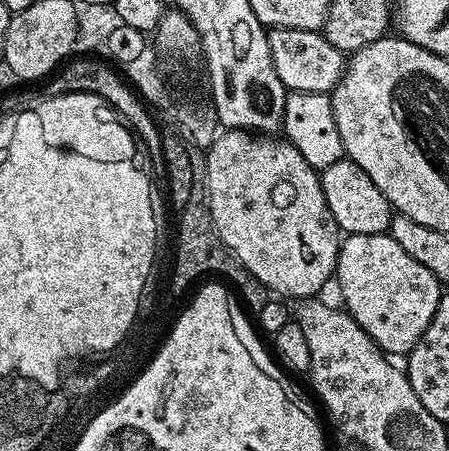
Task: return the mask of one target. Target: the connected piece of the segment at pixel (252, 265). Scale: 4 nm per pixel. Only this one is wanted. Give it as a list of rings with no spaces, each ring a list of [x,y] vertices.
[[[230,129],[222,132],[216,141],[207,149],[205,153],[205,182],[209,188],[207,194],[207,204],[211,211],[211,219],[217,228],[219,239],[229,248],[229,252],[236,257],[237,261],[252,277],[265,286],[270,294],[276,295],[281,299],[290,299],[289,297],[301,297],[300,299],[313,299],[318,296],[317,293],[325,284],[334,280],[337,271],[337,256],[341,250],[343,234],[338,229],[335,219],[331,215],[331,211],[327,207],[327,199],[323,195],[323,187],[318,170],[311,167],[311,163],[307,163],[307,159],[303,159],[303,155],[299,155],[299,151],[295,151],[291,141],[280,139],[273,135],[262,135],[259,133],[250,133],[247,129]]]

